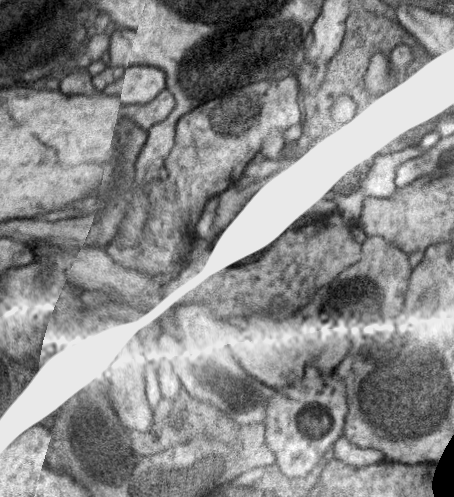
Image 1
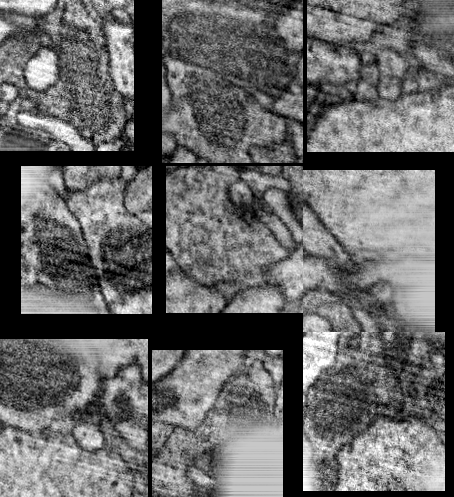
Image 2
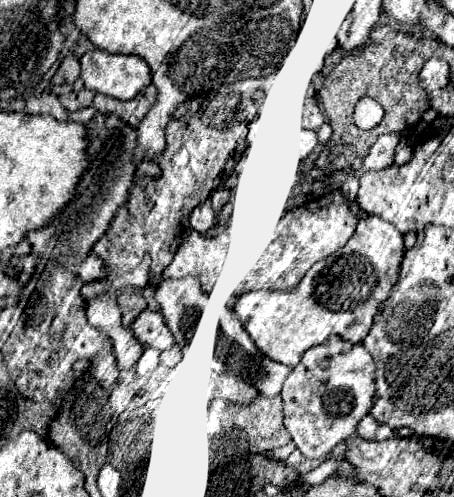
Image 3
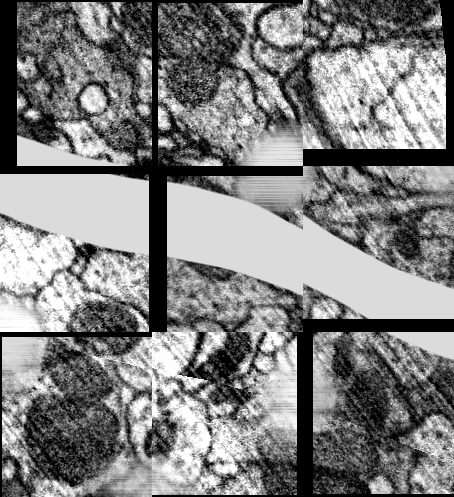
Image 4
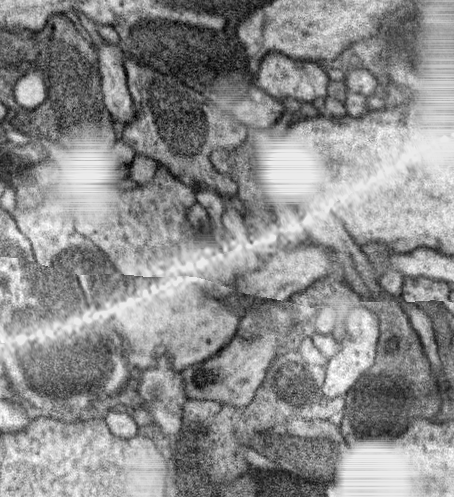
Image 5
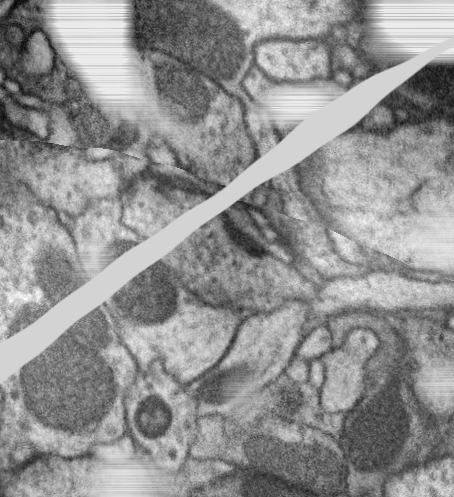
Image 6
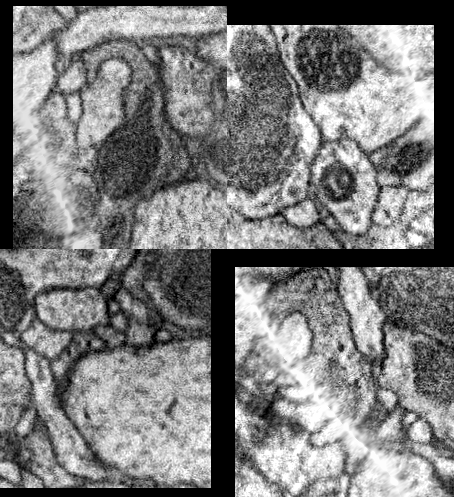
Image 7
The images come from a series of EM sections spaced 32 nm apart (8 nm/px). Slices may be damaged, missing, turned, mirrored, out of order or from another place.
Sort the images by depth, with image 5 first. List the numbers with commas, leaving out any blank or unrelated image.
5, 2, 7, 6, 1, 4, 3

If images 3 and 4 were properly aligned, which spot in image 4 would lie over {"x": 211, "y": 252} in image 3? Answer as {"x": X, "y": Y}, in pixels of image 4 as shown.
{"x": 223, "y": 288}

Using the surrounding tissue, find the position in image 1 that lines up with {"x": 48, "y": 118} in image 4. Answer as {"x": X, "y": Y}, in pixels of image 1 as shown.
{"x": 413, "y": 147}

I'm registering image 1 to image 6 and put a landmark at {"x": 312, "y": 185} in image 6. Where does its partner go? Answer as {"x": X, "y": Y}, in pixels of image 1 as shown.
{"x": 122, "y": 176}

